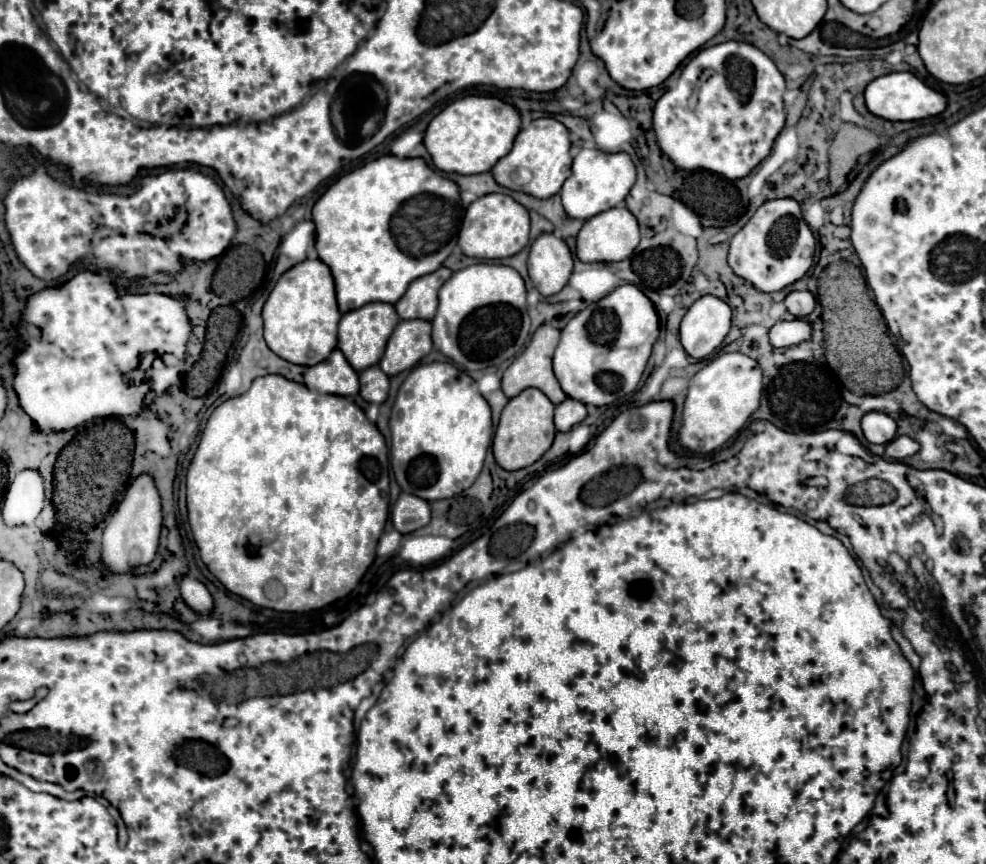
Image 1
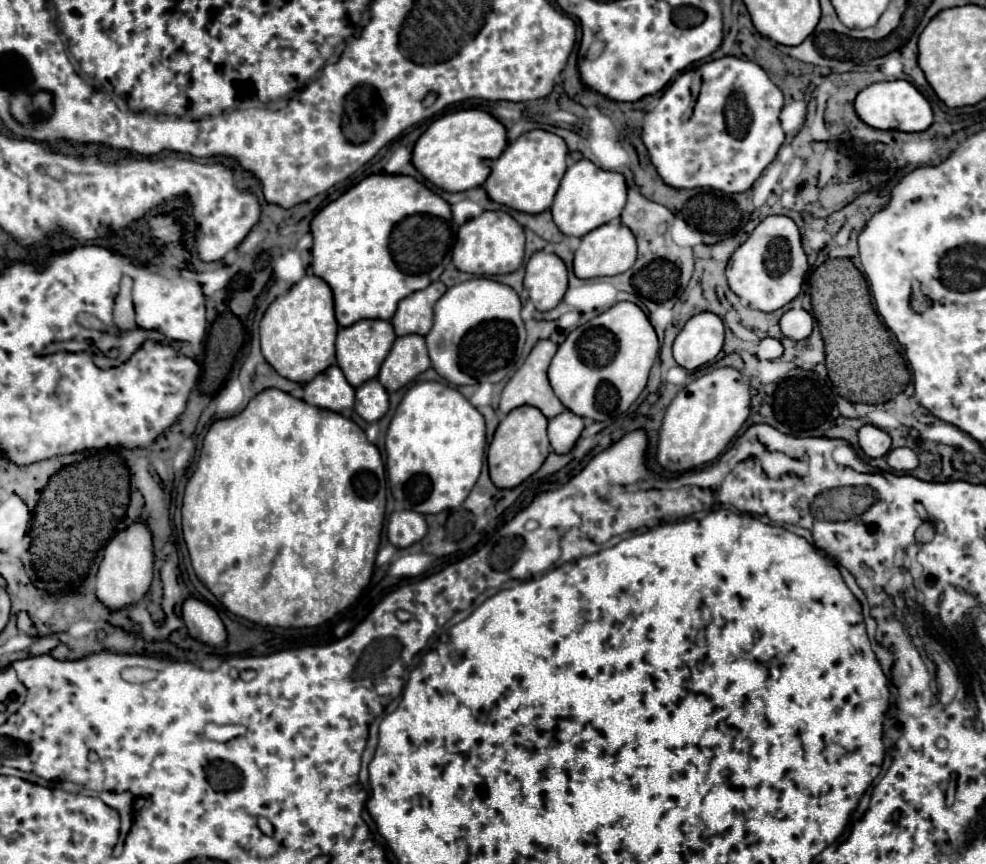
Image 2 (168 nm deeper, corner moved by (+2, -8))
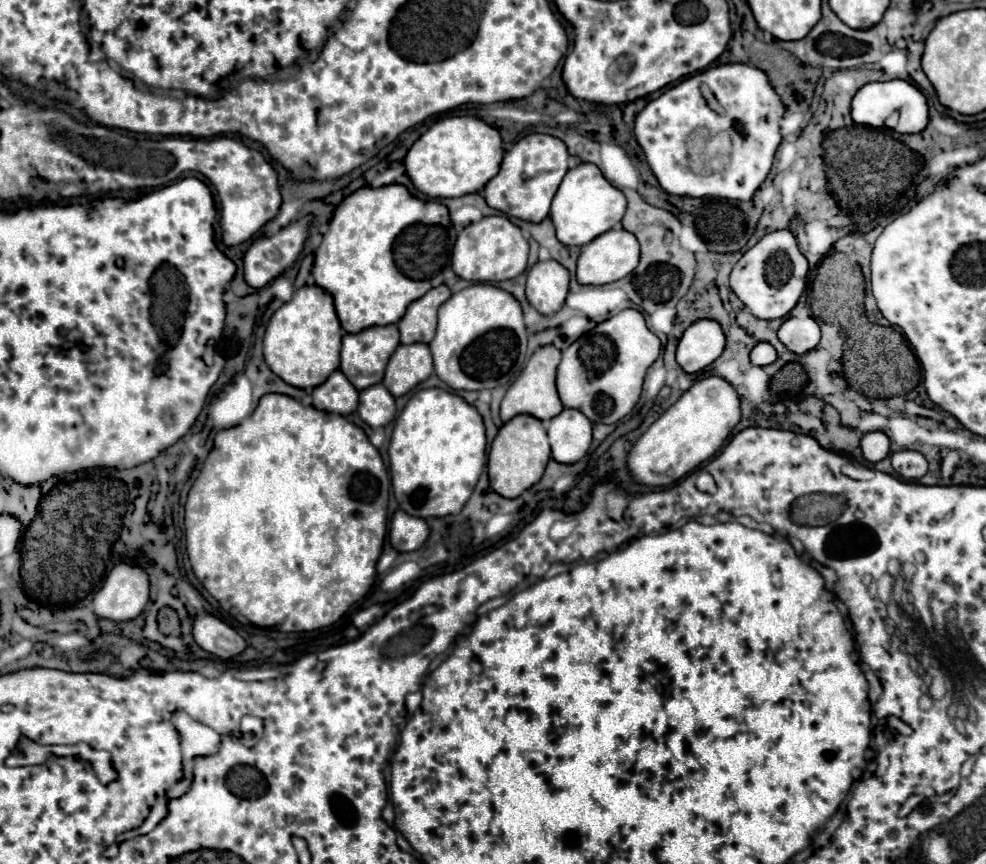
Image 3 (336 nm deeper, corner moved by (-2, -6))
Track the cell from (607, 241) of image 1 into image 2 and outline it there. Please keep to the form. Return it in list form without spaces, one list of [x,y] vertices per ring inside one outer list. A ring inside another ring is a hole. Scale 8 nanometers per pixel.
[[[603,224],[581,238],[581,244],[573,260],[573,270],[575,276],[581,280],[599,276],[617,276],[627,272],[635,264],[635,258],[637,258],[637,246],[631,230],[627,230],[627,226],[623,224]]]

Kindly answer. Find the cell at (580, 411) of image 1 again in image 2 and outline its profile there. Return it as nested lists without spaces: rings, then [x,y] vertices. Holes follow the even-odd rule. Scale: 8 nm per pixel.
[[[565,410],[549,420],[549,442],[557,454],[567,454],[573,450],[583,430],[583,418]]]

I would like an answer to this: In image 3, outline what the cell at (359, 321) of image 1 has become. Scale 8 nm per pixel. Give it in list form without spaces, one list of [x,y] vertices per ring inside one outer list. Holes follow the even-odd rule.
[[[395,324],[371,326],[357,334],[345,334],[341,348],[341,372],[357,390],[369,388],[371,384],[379,384],[383,380],[387,360],[391,358],[391,352],[395,352],[397,346],[399,346],[399,330]]]

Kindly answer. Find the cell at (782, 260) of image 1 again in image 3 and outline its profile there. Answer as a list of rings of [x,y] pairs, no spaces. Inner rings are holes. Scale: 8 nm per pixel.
[[[783,228],[765,234],[751,250],[747,250],[741,256],[741,260],[735,264],[730,274],[730,287],[757,318],[773,320],[785,318],[791,312],[791,308],[797,304],[797,300],[805,290],[805,278],[807,278],[807,258],[797,248],[791,230]]]

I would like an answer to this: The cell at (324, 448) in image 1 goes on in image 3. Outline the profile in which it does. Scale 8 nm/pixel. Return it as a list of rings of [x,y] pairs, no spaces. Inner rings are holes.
[[[267,394],[259,400],[255,412],[241,424],[221,430],[215,436],[213,448],[201,468],[199,478],[189,490],[185,504],[185,544],[191,568],[205,590],[219,600],[241,624],[255,624],[261,628],[279,628],[281,632],[309,632],[335,624],[345,612],[351,610],[373,586],[375,564],[380,557],[387,535],[387,498],[389,498],[389,474],[377,448],[369,442],[367,434],[349,422],[347,418],[333,412],[319,412],[313,406],[303,406],[291,396]]]

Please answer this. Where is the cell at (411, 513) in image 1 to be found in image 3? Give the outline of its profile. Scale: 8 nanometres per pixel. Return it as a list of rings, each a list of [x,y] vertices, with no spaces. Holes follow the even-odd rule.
[[[397,510],[391,518],[389,542],[397,552],[417,550],[429,536],[429,526],[417,516],[407,516],[407,512]]]

